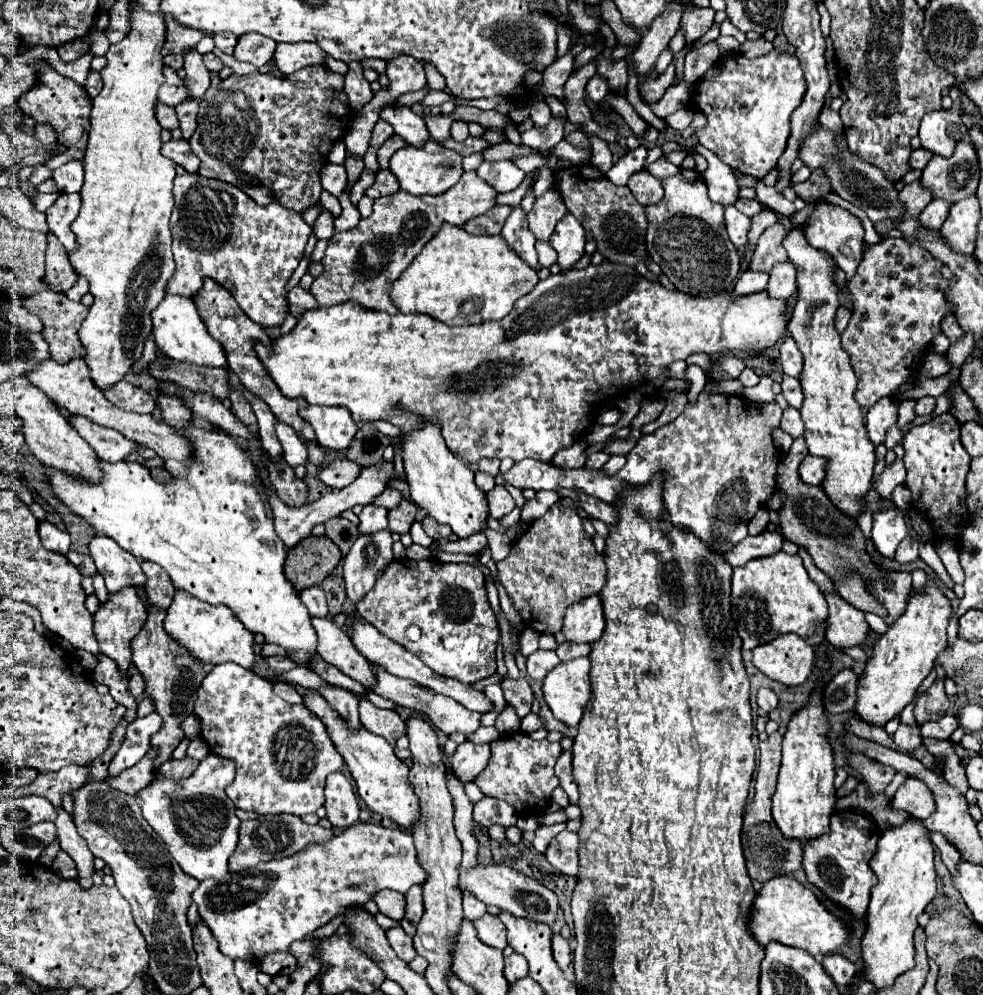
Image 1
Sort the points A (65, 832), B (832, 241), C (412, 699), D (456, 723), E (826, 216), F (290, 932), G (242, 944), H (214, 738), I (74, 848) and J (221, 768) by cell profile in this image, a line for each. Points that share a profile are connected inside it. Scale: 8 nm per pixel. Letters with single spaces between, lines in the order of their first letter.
A I
B E
C D
F G
H
J

